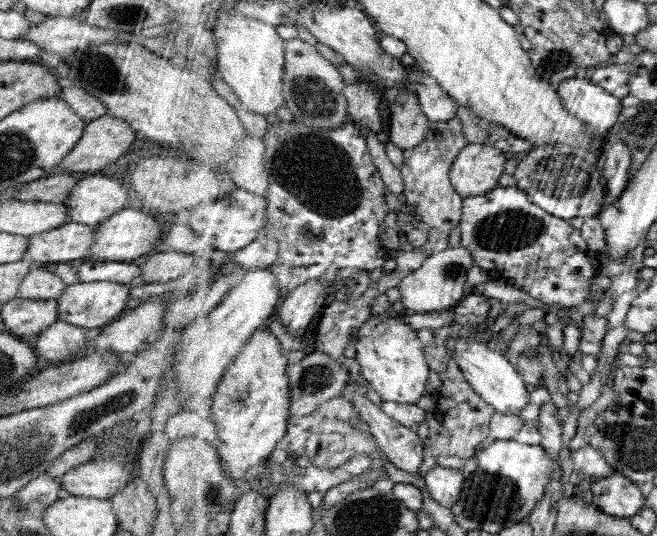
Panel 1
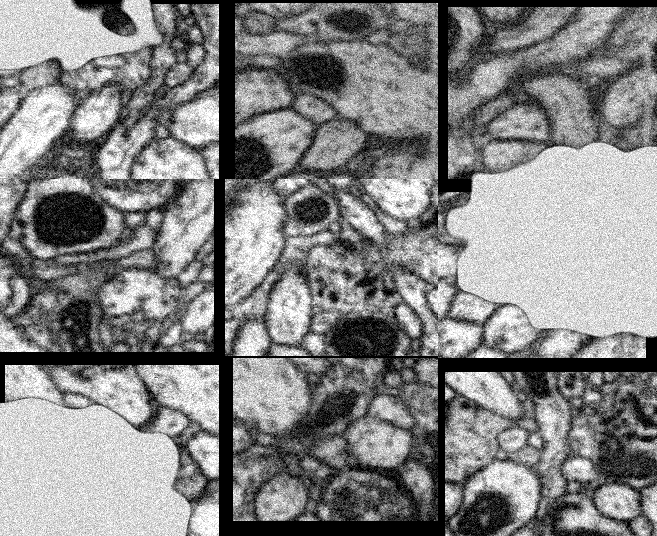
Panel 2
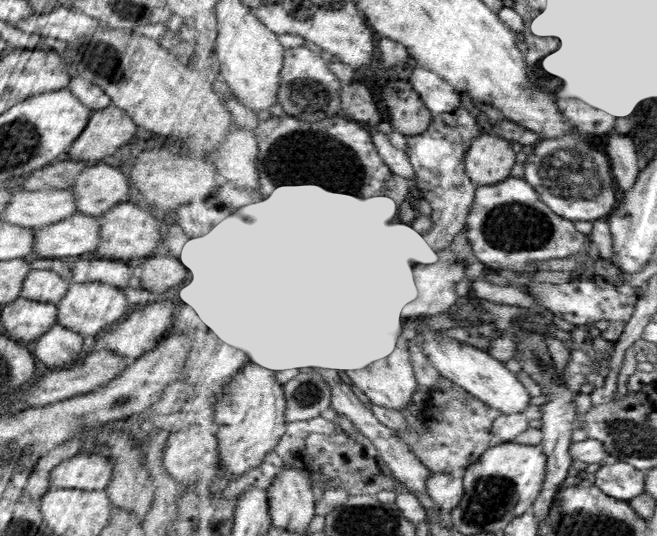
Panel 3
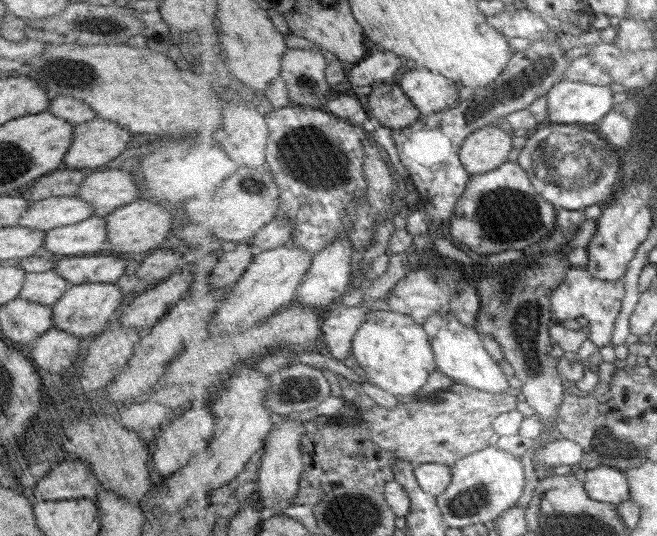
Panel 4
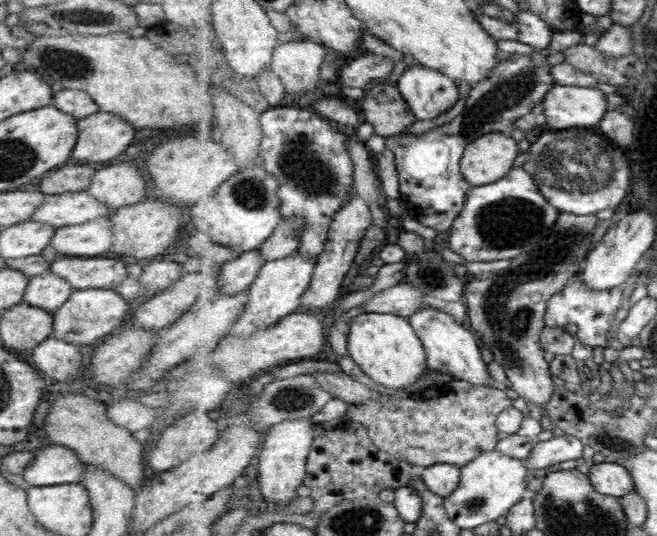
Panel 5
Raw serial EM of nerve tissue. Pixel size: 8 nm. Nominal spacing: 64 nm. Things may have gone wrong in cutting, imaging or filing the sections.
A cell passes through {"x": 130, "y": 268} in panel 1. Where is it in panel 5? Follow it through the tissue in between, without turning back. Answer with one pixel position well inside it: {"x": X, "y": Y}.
{"x": 101, "y": 274}

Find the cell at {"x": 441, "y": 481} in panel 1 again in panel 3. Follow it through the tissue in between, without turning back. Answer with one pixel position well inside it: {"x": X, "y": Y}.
{"x": 445, "y": 491}

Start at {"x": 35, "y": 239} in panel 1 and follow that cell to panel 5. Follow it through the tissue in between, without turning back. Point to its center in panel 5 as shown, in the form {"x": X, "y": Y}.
{"x": 93, "y": 238}

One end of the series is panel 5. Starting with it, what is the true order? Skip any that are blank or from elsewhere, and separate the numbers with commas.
5, 4, 2, 3, 1

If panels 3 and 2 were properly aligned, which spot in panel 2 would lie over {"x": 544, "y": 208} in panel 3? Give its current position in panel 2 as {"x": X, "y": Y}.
{"x": 98, "y": 200}

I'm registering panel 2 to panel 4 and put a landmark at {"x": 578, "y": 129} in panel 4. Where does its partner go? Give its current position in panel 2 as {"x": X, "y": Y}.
{"x": 377, "y": 474}

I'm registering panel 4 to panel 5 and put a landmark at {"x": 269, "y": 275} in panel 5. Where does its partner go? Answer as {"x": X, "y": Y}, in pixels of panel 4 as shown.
{"x": 267, "y": 261}

